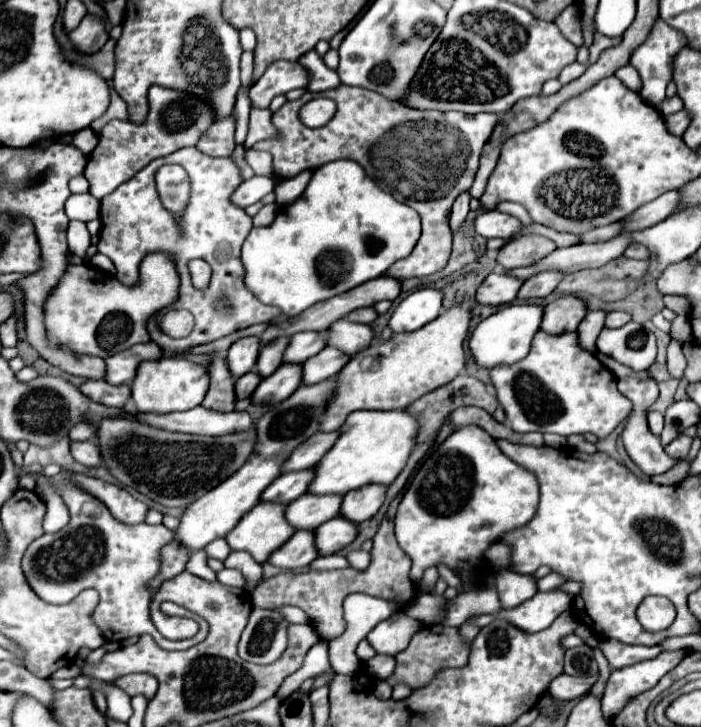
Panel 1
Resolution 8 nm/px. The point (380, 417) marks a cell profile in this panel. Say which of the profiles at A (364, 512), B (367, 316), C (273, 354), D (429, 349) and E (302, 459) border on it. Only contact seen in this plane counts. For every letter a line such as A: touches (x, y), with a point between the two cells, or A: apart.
A: touches (364, 485)
B: apart
C: apart
D: touches (369, 409)
E: touches (328, 449)

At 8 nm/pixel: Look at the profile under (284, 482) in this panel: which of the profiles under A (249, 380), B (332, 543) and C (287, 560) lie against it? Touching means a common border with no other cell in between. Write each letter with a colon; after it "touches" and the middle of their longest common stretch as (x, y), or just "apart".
A: apart
B: apart
C: apart

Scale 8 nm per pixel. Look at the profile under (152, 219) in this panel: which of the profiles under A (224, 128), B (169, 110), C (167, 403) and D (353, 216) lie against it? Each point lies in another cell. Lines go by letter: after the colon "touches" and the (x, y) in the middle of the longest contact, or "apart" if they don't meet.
A: touches (209, 154)
B: touches (145, 166)
C: touches (173, 356)
D: touches (246, 285)

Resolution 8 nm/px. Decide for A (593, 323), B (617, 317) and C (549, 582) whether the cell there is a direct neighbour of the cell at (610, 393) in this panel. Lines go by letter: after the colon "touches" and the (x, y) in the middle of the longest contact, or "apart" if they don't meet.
A: touches (580, 345)
B: apart
C: apart

